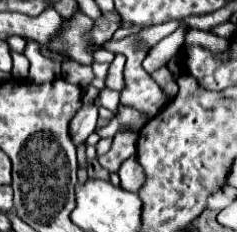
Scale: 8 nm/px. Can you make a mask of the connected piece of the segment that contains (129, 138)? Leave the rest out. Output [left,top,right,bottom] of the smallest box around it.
[99,131,137,173]

